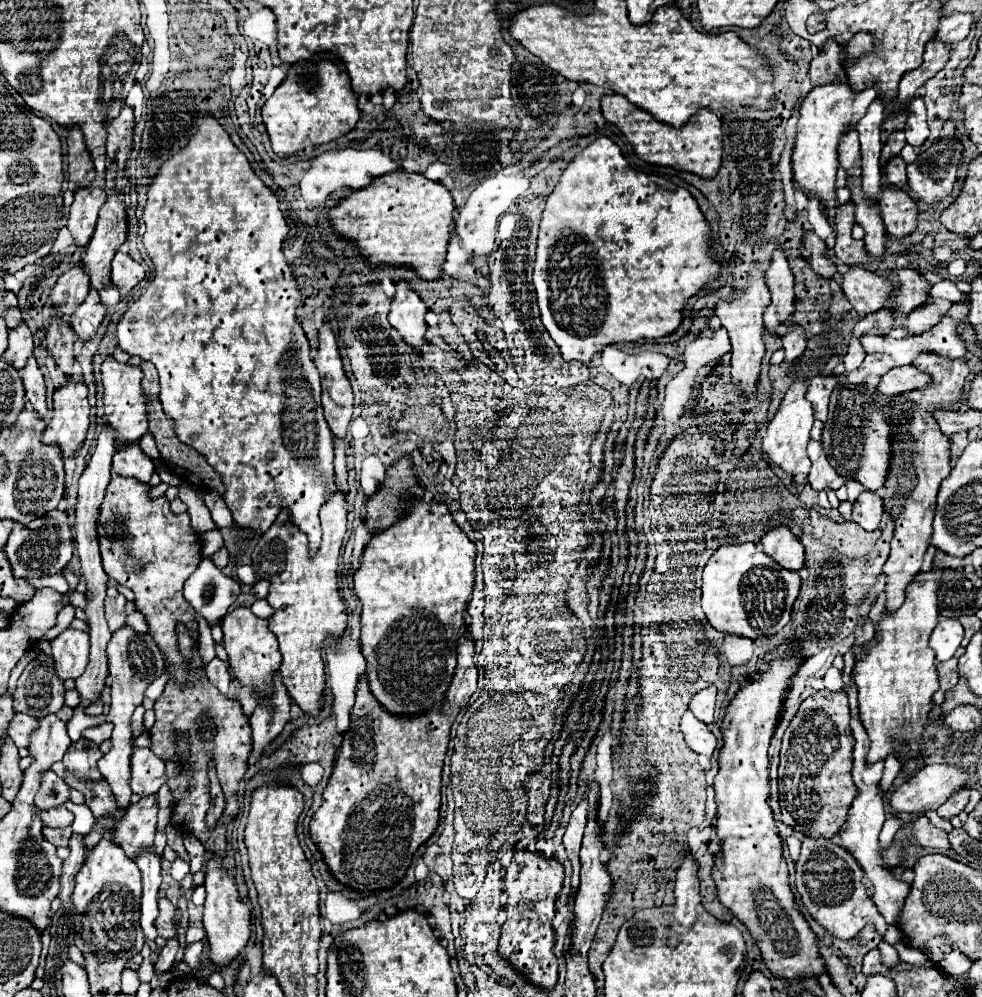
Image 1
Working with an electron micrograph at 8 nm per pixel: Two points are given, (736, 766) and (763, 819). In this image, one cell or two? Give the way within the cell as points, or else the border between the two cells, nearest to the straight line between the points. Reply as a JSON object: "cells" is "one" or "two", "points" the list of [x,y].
{"cells":"one","points":[[751,793]]}

